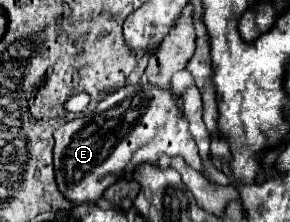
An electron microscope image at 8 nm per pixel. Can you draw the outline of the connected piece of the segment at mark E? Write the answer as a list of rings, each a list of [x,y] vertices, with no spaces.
[[[155,84],[123,86],[101,100],[91,114],[69,120],[55,130],[55,180],[69,202],[95,204],[105,188],[131,174],[137,164],[155,162],[161,154],[179,154],[191,168],[203,172],[203,160],[173,88],[157,88]]]

